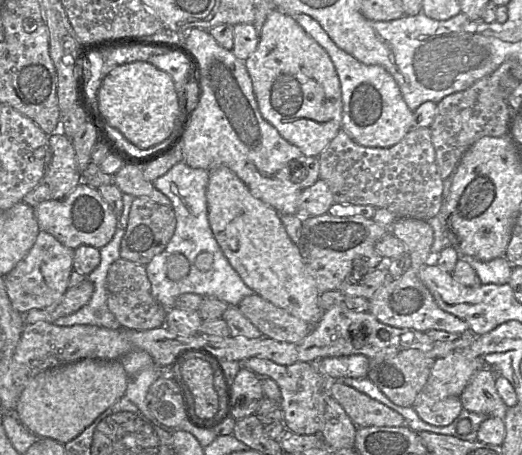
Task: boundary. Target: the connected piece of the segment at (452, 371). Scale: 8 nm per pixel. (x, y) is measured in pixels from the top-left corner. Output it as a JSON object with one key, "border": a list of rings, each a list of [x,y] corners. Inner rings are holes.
{"border":[[[451,353],[436,359],[429,378],[413,405],[418,416],[428,424],[435,426],[451,424],[463,409],[462,392],[476,371],[482,367],[486,367],[482,358],[467,358],[461,353]]]}

